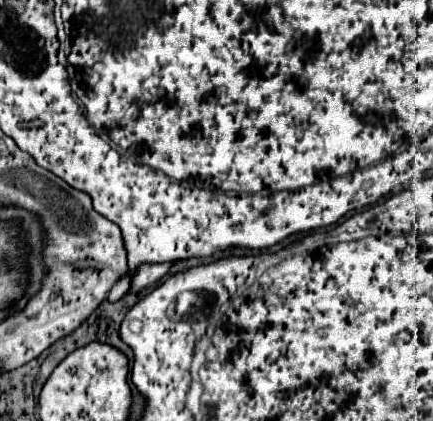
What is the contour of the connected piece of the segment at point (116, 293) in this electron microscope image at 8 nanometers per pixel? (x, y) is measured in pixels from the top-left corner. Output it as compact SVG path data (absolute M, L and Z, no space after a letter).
M123 277L121 281L117 281L117 285L111 289L111 293L109 293L109 297L107 297L107 299L109 299L109 301L113 301L113 303L115 303L115 301L119 301L119 299L129 291L129 283L127 283L127 281L129 281L127 277Z

